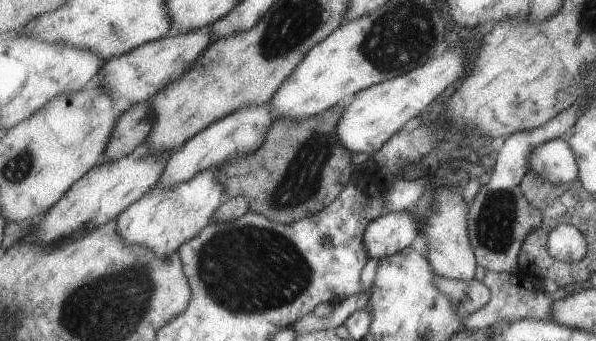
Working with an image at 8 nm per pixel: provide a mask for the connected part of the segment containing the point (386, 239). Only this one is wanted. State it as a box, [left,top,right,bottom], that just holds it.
[362,212,416,260]

